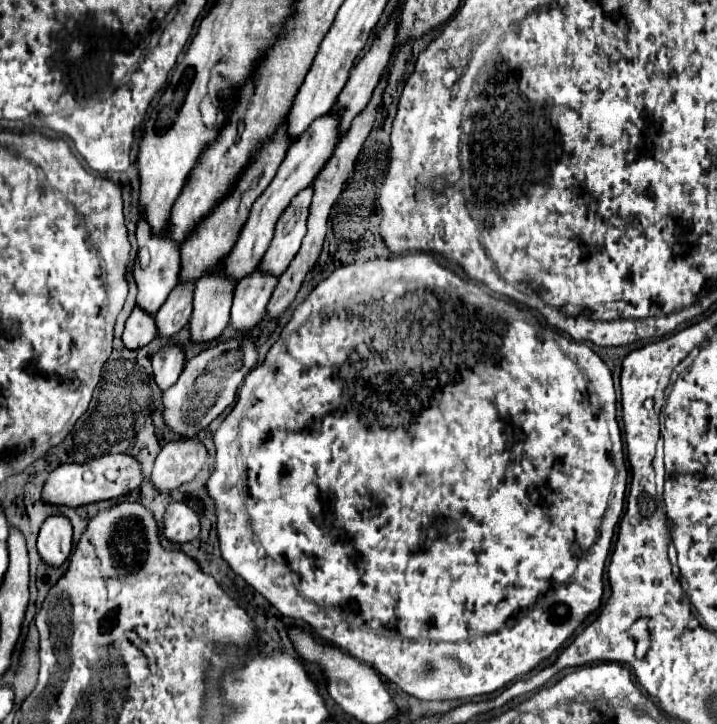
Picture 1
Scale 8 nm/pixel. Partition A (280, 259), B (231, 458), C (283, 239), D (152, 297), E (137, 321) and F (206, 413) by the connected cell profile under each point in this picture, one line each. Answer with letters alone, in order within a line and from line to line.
A C
B
D
E
F

